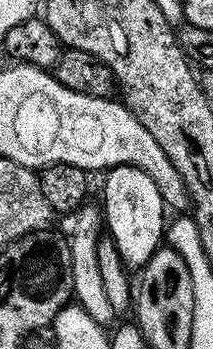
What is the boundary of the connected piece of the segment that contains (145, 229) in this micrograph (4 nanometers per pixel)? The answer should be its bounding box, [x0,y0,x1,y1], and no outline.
[101,164,167,269]

